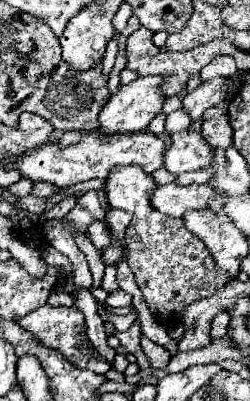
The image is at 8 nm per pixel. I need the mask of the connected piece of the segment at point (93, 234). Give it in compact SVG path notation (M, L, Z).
M94 221L88 225L88 239L94 243L96 249L106 249L110 245L108 227L104 221Z

